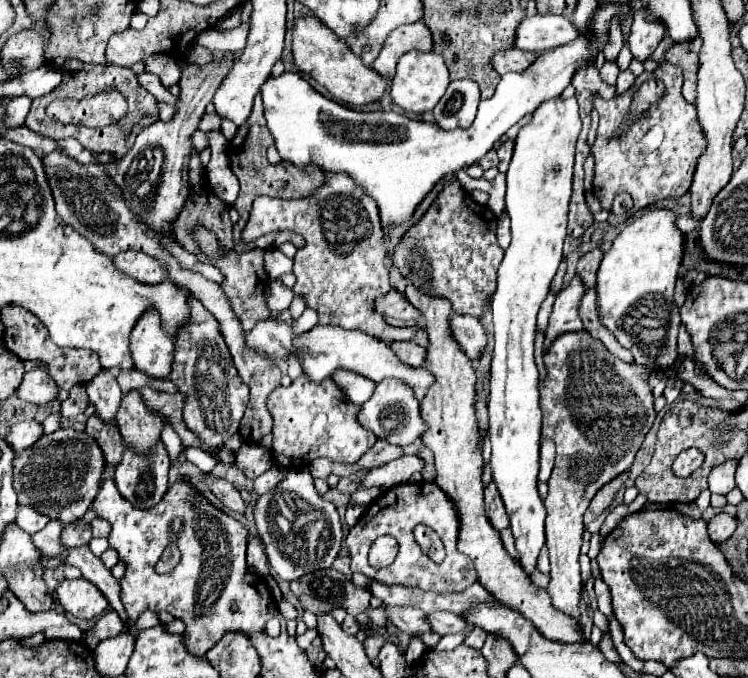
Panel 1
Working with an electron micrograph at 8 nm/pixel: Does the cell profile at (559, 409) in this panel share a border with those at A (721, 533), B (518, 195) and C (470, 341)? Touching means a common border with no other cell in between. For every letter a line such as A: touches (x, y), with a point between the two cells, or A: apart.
A: apart
B: touches (540, 409)
C: apart

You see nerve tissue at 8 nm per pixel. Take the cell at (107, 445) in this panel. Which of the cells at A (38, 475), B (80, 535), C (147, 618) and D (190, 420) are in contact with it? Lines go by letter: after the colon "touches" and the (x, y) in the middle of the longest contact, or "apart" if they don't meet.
A: touches (97, 445)
B: apart
C: apart
D: apart

